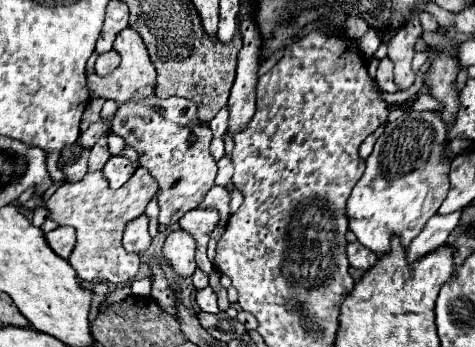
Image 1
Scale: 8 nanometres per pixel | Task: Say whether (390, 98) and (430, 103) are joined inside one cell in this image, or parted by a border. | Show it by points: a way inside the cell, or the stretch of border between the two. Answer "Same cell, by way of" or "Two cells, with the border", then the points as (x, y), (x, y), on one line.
Two cells, with the border (410, 102), (413, 101), (421, 92), (424, 91)

